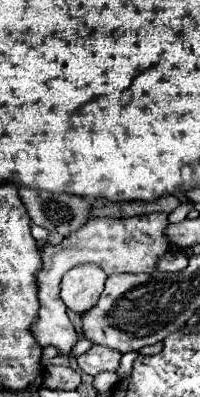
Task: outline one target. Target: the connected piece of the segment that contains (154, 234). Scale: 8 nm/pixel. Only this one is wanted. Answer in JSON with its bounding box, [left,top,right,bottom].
[33,213,171,353]

